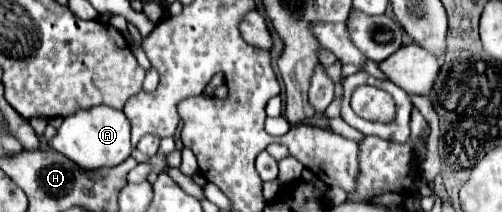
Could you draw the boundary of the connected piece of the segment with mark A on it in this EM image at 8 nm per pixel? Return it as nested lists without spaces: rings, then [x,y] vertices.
[[[101,104],[65,116],[63,124],[57,128],[57,134],[51,140],[47,140],[47,144],[53,150],[67,156],[77,166],[81,166],[83,170],[97,170],[105,166],[117,166],[131,154],[129,130],[131,130],[129,120],[121,110]]]

